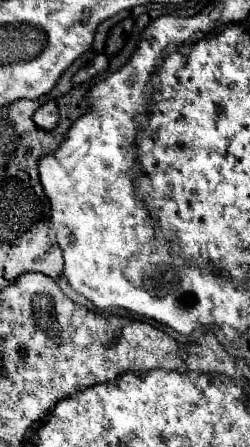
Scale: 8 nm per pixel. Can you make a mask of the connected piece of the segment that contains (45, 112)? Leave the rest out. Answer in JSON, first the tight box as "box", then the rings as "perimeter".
{"box":[34,102,60,132],"perimeter":[[[46,102],[34,114],[36,126],[42,128],[42,130],[46,130],[46,132],[54,130],[56,124],[58,124],[58,120],[60,120],[60,114],[58,114],[58,108],[56,108],[56,102]]]}

